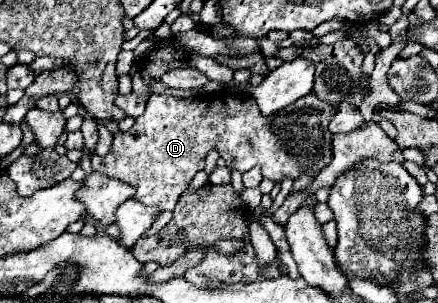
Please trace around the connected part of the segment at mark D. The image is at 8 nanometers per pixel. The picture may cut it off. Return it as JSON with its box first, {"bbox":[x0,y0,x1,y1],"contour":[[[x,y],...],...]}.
{"bbox":[92,93,338,211],"contour":[[[212,93],[212,95],[198,95],[194,99],[178,99],[172,95],[150,95],[146,103],[146,111],[136,119],[132,129],[126,133],[114,135],[112,151],[104,157],[92,155],[92,167],[100,173],[106,173],[108,177],[120,179],[136,189],[134,199],[142,205],[156,207],[160,211],[172,211],[180,193],[188,187],[192,177],[204,169],[206,153],[216,147],[220,151],[220,157],[224,157],[228,169],[238,169],[240,173],[260,167],[262,177],[282,183],[284,177],[298,179],[300,175],[318,173],[332,161],[332,139],[334,135],[328,131],[328,123],[332,121],[338,105],[328,105],[326,101],[320,101],[314,93],[308,93],[298,103],[288,105],[286,109],[280,109],[272,115],[262,115],[254,97],[250,93]]]}

